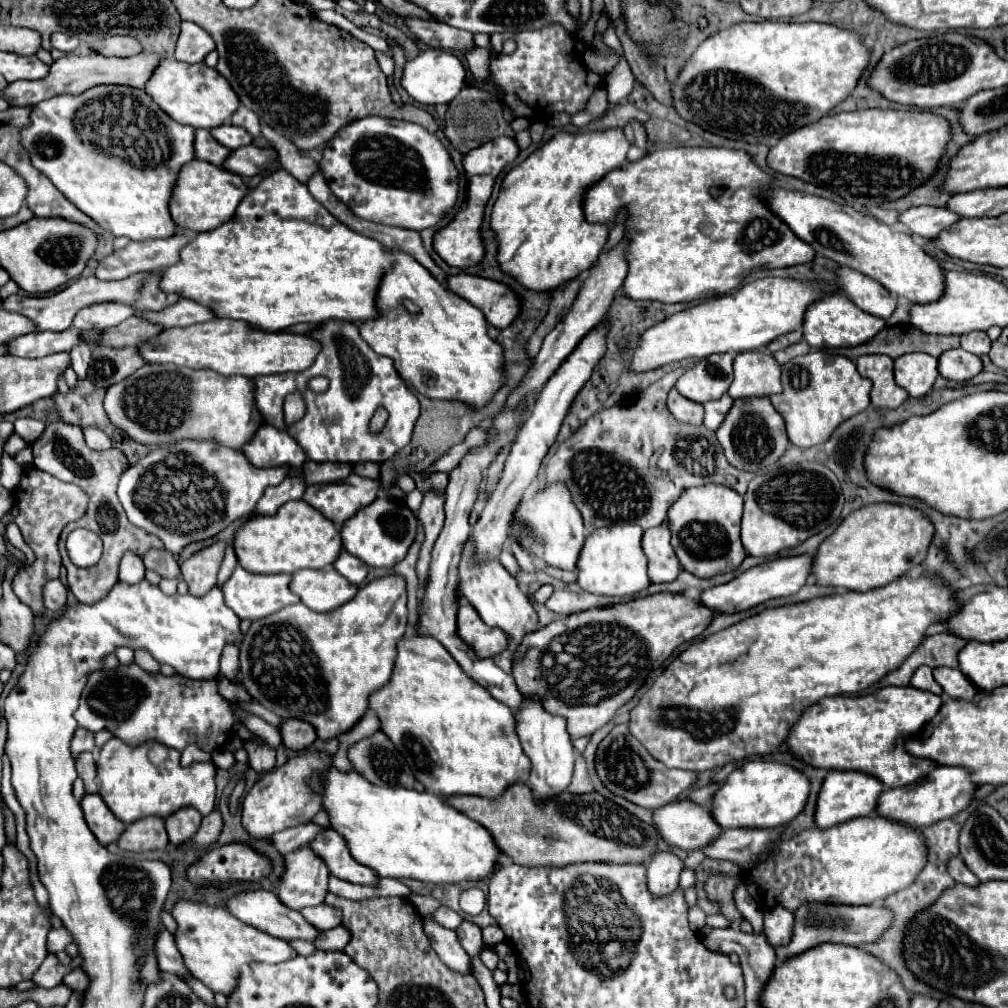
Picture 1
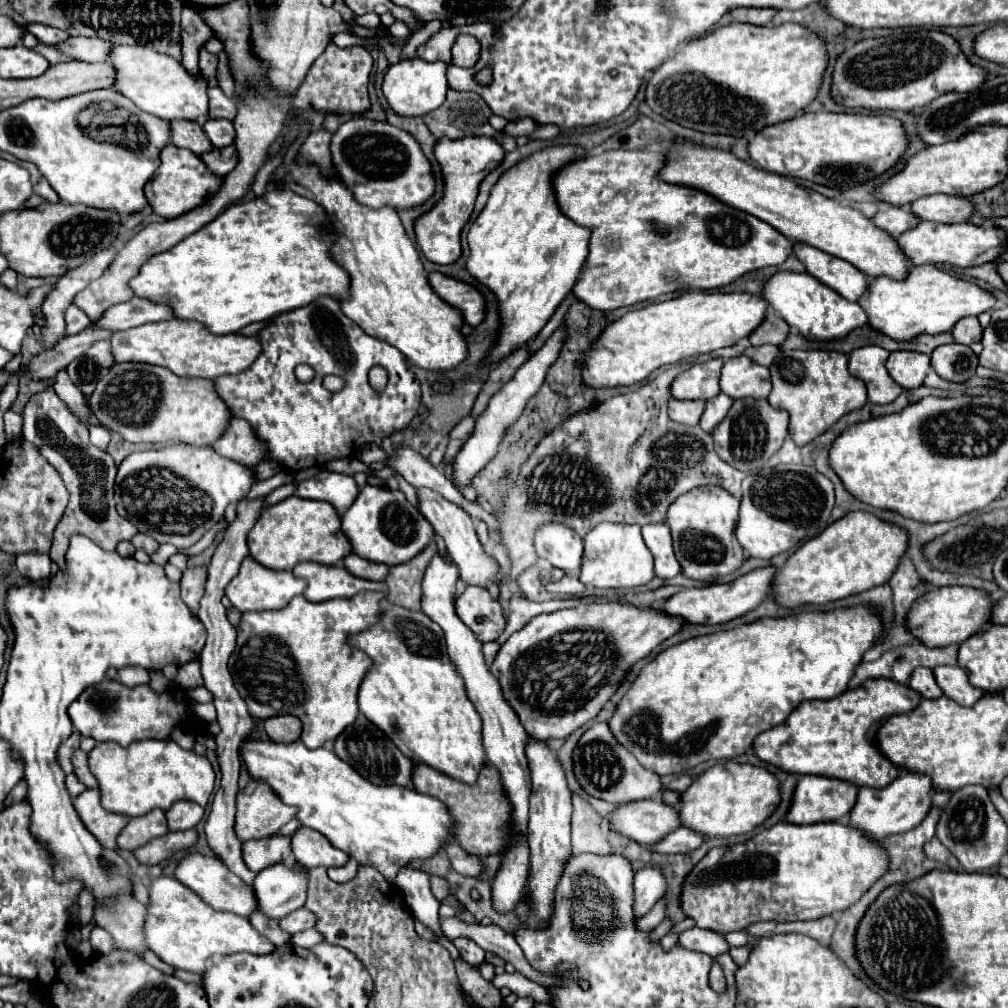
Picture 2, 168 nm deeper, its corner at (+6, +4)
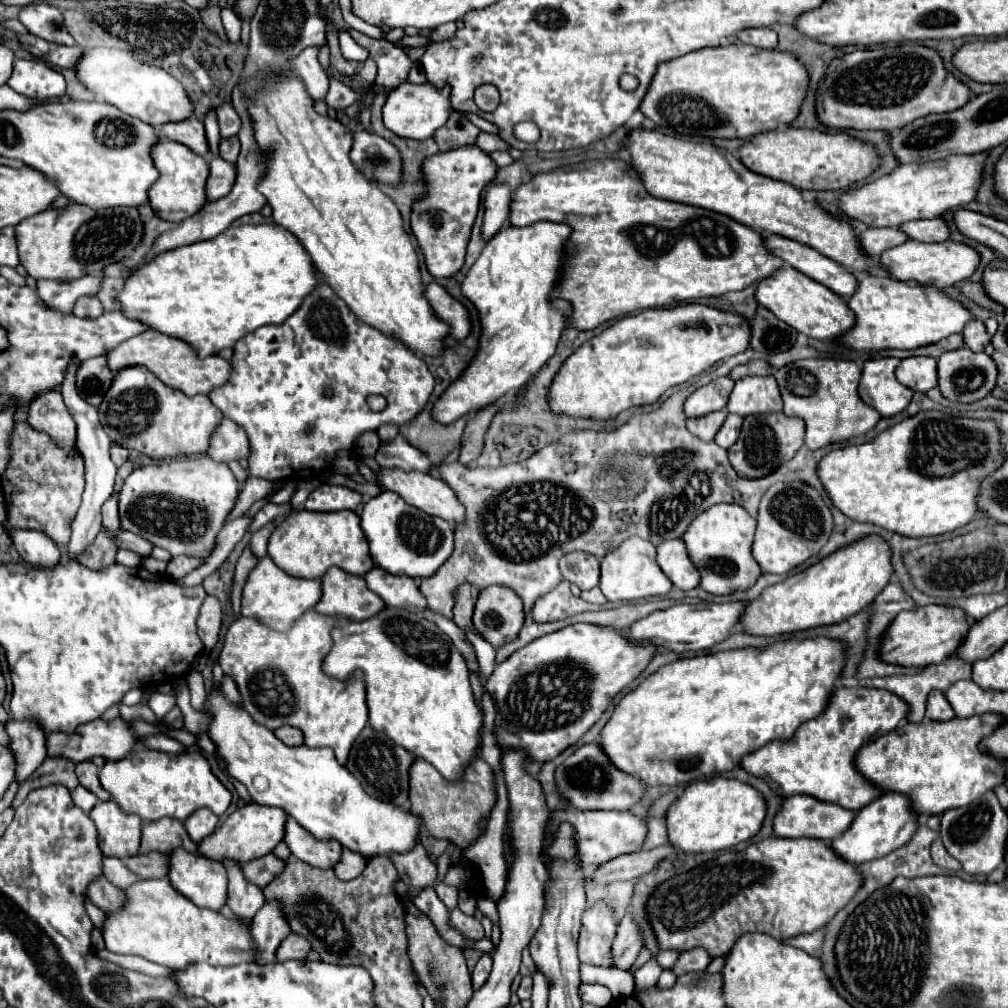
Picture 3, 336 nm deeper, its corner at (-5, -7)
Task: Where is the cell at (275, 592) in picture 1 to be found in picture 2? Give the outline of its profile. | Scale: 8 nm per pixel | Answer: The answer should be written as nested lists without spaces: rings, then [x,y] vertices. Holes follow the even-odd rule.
[[[246,558],[240,564],[240,572],[226,586],[226,596],[232,602],[232,606],[238,608],[240,612],[250,612],[250,610],[280,610],[280,608],[288,606],[288,602],[296,594],[302,594],[304,588],[306,588],[306,582],[302,578],[296,578],[292,572],[272,570],[272,568],[262,566],[254,558]]]

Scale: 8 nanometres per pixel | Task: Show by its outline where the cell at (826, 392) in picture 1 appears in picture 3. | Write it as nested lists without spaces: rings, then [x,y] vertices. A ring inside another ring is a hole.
[[[801,359],[777,369],[773,377],[779,383],[785,403],[783,413],[801,417],[805,421],[805,445],[809,449],[821,449],[855,435],[863,435],[871,431],[881,419],[881,415],[865,405],[857,393],[861,367],[855,361]]]

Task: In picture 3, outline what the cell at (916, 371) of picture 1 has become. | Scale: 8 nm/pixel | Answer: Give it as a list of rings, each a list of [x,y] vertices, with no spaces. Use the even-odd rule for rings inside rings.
[[[909,357],[897,367],[897,381],[913,391],[927,393],[937,385],[937,359]]]

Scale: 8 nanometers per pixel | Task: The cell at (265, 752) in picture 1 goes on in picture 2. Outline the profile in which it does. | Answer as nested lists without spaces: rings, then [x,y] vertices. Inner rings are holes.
[[[194,660],[194,662],[188,662],[186,666],[180,666],[174,684],[176,684],[178,688],[182,688],[182,690],[202,686],[204,680],[202,680],[202,674],[200,674],[200,662]]]

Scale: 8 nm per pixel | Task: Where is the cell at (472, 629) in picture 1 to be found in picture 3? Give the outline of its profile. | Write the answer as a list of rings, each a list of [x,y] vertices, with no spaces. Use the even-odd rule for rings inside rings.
[[[485,587],[475,601],[473,625],[495,649],[503,647],[511,643],[523,627],[523,603],[507,587]]]

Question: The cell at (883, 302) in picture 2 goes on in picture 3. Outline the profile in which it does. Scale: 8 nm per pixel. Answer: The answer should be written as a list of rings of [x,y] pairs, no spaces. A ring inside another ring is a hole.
[[[867,275],[861,279],[857,293],[847,301],[847,305],[857,313],[857,323],[839,339],[839,343],[851,345],[853,351],[917,349],[937,343],[953,333],[961,333],[973,319],[973,313],[945,291],[915,281],[899,281],[889,275]]]

